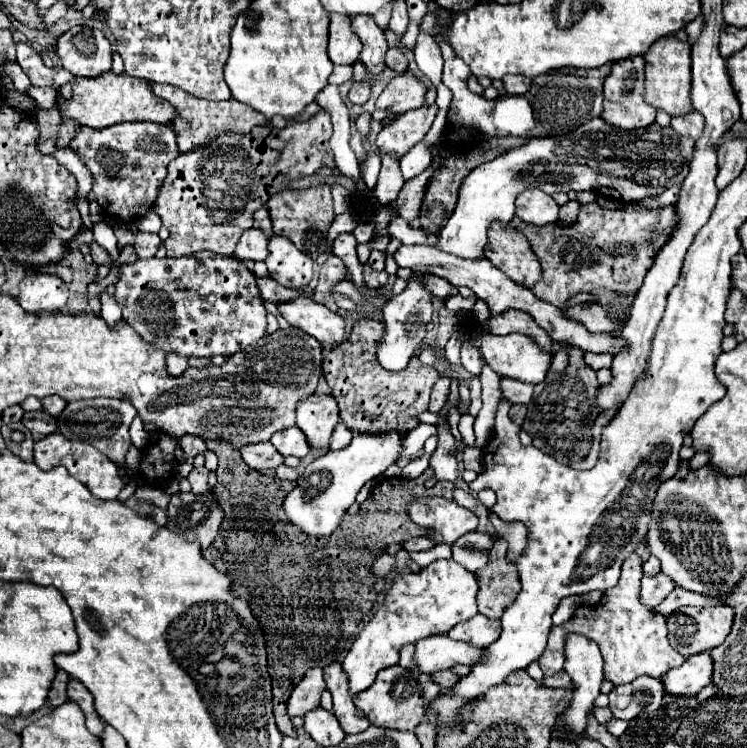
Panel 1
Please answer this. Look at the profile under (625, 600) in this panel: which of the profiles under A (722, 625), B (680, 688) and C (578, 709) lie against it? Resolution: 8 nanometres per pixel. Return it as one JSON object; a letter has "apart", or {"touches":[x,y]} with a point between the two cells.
{"A":{"touches":[670,643]},"B":{"touches":[673,668]},"C":{"touches":[588,638]}}

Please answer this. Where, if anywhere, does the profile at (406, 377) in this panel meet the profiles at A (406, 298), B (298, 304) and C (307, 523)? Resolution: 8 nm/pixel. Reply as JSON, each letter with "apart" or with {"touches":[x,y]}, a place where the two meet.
{"A":{"touches":[378,361]},"B":{"touches":[340,343]},"C":{"touches":[381,432]}}

